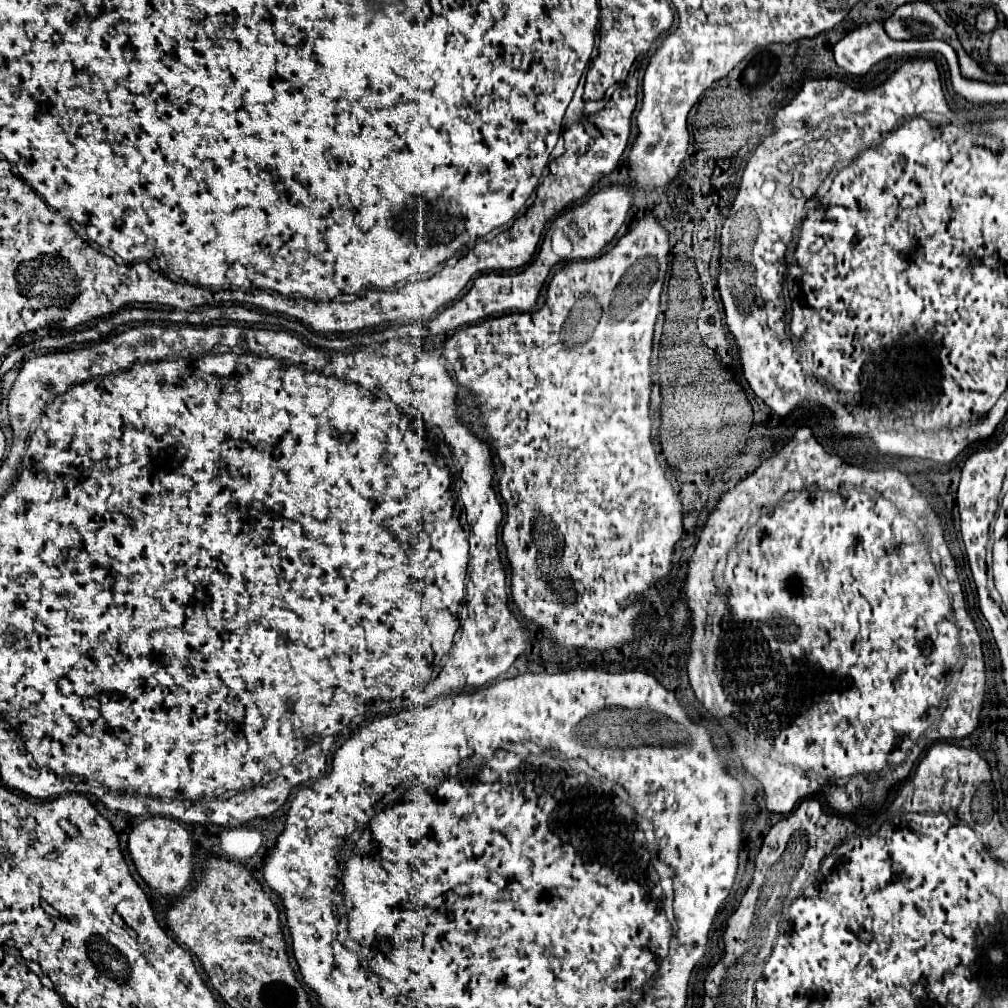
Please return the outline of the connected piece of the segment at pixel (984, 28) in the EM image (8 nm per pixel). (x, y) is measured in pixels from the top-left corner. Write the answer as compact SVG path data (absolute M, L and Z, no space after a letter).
M984 7L984 9L982 9L982 13L978 15L976 27L978 27L982 33L994 31L994 27L996 27L996 11L994 11L994 7Z

